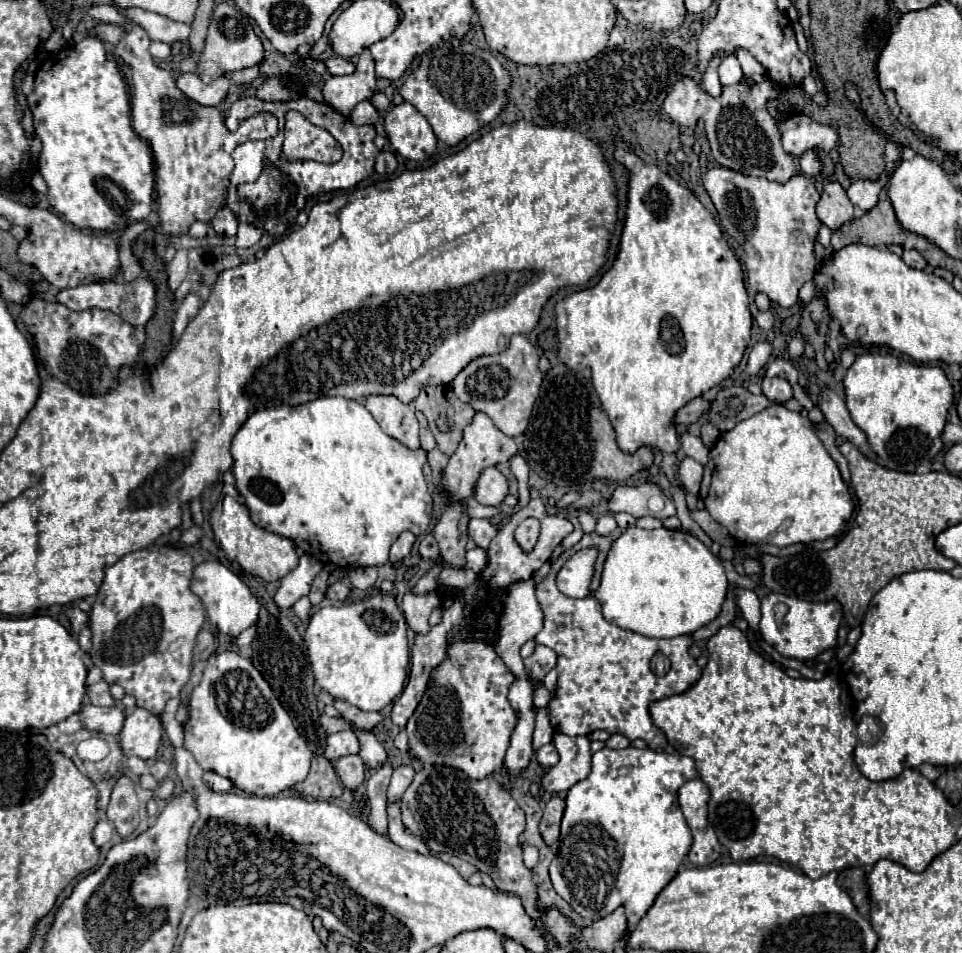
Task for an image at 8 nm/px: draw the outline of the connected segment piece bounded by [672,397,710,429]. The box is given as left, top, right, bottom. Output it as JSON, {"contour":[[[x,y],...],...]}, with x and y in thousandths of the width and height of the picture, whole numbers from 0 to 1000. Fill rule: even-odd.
{"contour":[[[723,417],[723,419],[719,419],[715,425],[711,425],[707,431],[703,431],[699,442],[703,444],[703,448],[713,450],[715,446],[723,444],[723,442],[730,438],[730,433],[736,431],[736,427],[738,427],[738,421],[734,421],[732,417]]]}

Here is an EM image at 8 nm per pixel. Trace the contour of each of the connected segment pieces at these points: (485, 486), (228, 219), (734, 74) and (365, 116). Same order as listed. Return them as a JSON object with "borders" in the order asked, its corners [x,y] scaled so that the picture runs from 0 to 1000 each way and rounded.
{"borders":[[[[507,490],[499,496],[495,511],[493,511],[493,524],[501,530],[514,530],[518,532],[524,522],[528,519],[528,505],[526,501],[516,492]]],[[[231,217],[227,219],[227,224],[222,226],[220,230],[220,238],[227,247],[233,247],[233,249],[241,249],[245,247],[245,240],[247,240],[247,232],[245,228],[239,224],[237,217]]],[[[759,56],[751,64],[751,68],[746,70],[746,77],[748,77],[748,87],[751,89],[761,89],[761,87],[767,87],[771,83],[771,72],[769,72],[769,66],[767,66],[763,56]]],[[[374,106],[366,119],[364,119],[366,129],[370,131],[389,131],[393,127],[393,116],[389,114],[389,110],[385,106]]]]}

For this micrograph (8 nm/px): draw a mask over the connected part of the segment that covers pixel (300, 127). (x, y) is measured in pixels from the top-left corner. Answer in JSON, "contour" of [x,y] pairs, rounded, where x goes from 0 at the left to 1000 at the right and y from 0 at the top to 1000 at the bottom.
{"contour":[[[299,116],[297,121],[297,135],[295,135],[295,167],[326,167],[333,171],[349,171],[356,165],[356,154],[349,146],[320,129],[312,119]]]}

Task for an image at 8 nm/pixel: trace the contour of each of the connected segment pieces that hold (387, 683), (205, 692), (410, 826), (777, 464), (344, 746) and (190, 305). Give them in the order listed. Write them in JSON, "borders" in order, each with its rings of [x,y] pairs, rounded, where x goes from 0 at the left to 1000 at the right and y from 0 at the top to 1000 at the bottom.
{"borders":[[[[407,612],[395,616],[389,637],[385,626],[374,633],[331,639],[316,662],[328,717],[347,733],[358,733],[376,746],[397,746],[420,723],[426,692],[422,660],[422,650],[410,629]]],[[[231,683],[214,696],[210,715],[198,729],[198,752],[191,759],[191,784],[202,792],[206,803],[268,836],[289,834],[316,820],[324,788],[262,694],[243,683]]],[[[441,805],[432,811],[428,824],[418,836],[418,864],[424,872],[439,878],[451,897],[474,897],[499,914],[505,914],[520,935],[541,939],[549,960],[561,962],[559,937],[553,924],[553,914],[543,906],[543,889],[538,878],[545,872],[545,851],[522,828],[522,824],[507,813],[501,820],[486,817],[480,809],[466,805]]],[[[815,425],[798,427],[798,431],[786,433],[780,440],[765,444],[763,450],[748,456],[744,467],[738,471],[736,486],[732,488],[728,519],[740,545],[753,551],[757,559],[773,572],[798,570],[807,574],[819,574],[823,570],[857,568],[871,561],[888,536],[886,519],[875,505],[867,482],[850,461],[848,446],[840,438],[834,438],[830,431],[821,431]]],[[[353,767],[347,771],[341,771],[341,782],[337,786],[337,792],[347,799],[356,792],[364,792],[364,790],[372,790],[374,788],[374,780],[372,773],[368,771],[368,767]]],[[[195,310],[183,324],[183,333],[181,333],[181,339],[179,339],[179,347],[181,347],[181,356],[187,356],[189,347],[193,345],[193,341],[204,333],[208,324],[208,316],[204,310]]]]}

